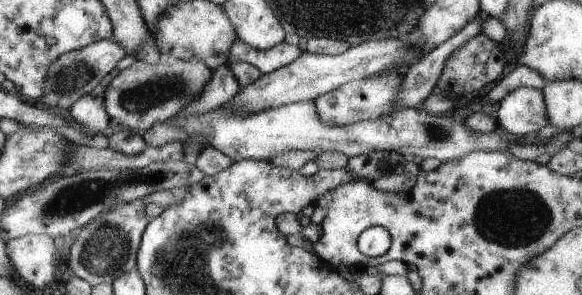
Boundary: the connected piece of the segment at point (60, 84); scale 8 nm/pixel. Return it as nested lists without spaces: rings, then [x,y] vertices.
[[[114,39],[99,40],[78,50],[71,50],[66,54],[61,54],[47,70],[47,81],[43,85],[43,97],[38,104],[49,107],[57,107],[59,109],[70,109],[79,97],[90,93],[99,83],[103,77],[110,73],[117,62],[125,57],[126,51]]]

